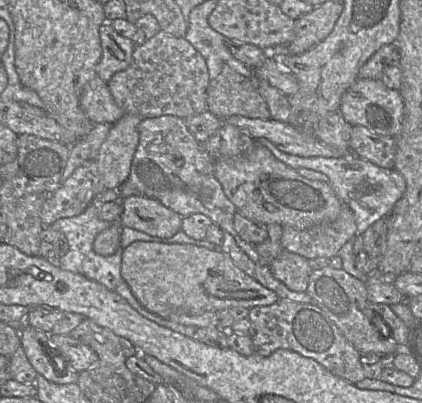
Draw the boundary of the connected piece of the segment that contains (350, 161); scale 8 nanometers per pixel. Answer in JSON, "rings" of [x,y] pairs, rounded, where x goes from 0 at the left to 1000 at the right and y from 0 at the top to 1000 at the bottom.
{"rings":[[[626,342],[611,345],[609,355],[616,355],[623,365],[633,367],[656,397],[692,419],[730,417],[761,427],[775,437],[777,454],[789,474],[813,506],[822,509],[834,521],[844,553],[841,583],[810,610],[801,623],[799,635],[810,645],[813,670],[836,687],[865,697],[872,685],[863,682],[841,663],[844,638],[836,623],[841,596],[884,553],[915,538],[934,506],[953,489],[962,469],[962,452],[955,437],[934,417],[917,419],[893,412],[874,400],[839,387],[832,377],[827,377],[827,385],[806,392],[756,387],[713,390],[664,375],[649,357]]]}

